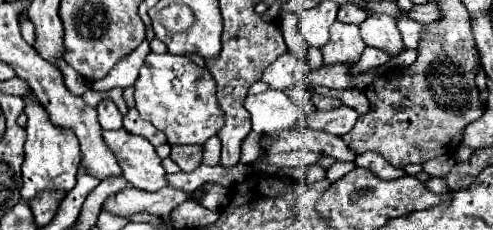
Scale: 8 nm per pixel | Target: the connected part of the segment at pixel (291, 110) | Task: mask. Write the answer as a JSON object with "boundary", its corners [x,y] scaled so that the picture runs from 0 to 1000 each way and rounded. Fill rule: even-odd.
{"boundary":[[[544,391],[503,417],[495,461],[511,513],[511,565],[523,583],[592,557],[613,504],[609,470],[572,391]]]}

